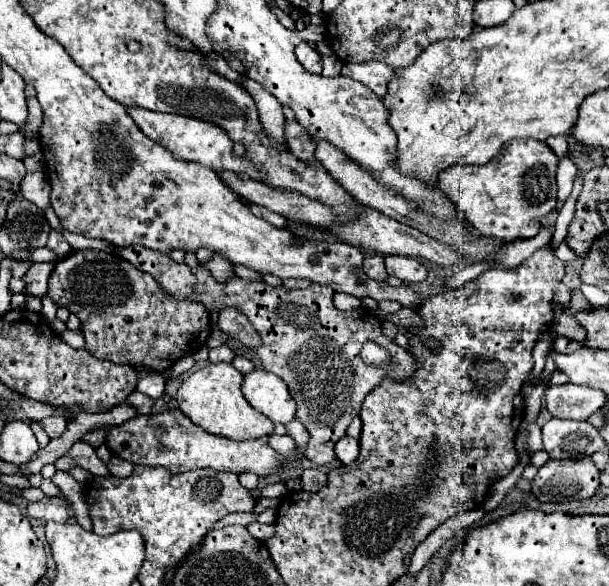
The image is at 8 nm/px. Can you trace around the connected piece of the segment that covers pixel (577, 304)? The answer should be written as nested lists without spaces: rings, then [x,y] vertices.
[[[579,290],[573,292],[573,296],[571,296],[571,304],[569,304],[563,312],[569,314],[569,316],[573,316],[577,310],[591,310],[591,304],[587,302],[587,298],[585,298]]]

